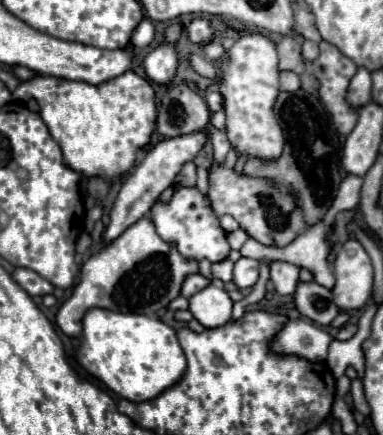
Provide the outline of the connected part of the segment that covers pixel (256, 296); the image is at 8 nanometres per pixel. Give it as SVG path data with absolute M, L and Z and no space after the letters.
M269 260L261 262L261 276L259 276L257 284L253 286L253 292L243 300L245 304L257 304L257 302L261 302L265 298L265 284L269 280L269 264L271 264Z

